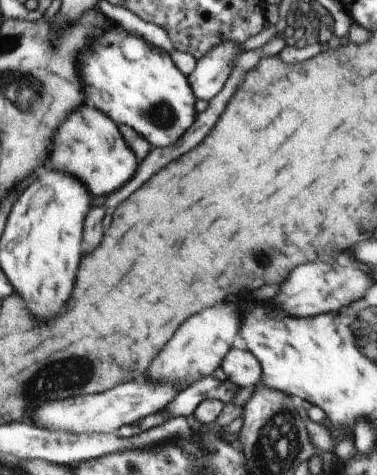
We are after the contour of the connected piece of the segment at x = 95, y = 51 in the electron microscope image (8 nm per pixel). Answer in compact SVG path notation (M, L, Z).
M110 22L110 26L101 33L98 33L94 44L90 47L90 50L80 57L78 61L78 67L83 70L83 86L85 86L85 94L89 98L89 102L93 102L95 108L100 112L103 112L108 118L111 118L115 123L129 126L133 128L142 138L145 138L152 147L167 147L172 146L177 143L177 140L181 136L185 135L185 132L195 123L198 110L196 108L197 99L194 96L193 90L188 82L188 76L184 76L175 64L173 60L169 57L169 53L164 52L163 50L154 48L151 44L145 42L137 36L129 35L127 32L124 32L117 24Z

